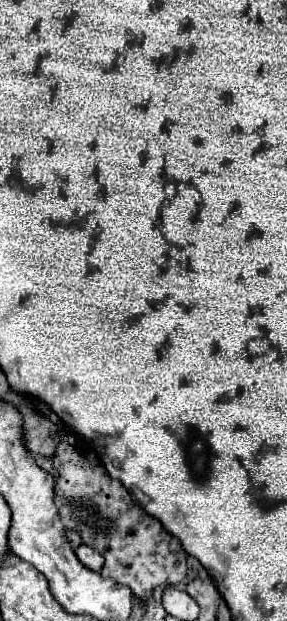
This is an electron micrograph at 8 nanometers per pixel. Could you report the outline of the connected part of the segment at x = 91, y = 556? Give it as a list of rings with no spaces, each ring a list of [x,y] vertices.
[[[81,544],[81,546],[75,550],[75,554],[77,554],[77,558],[79,558],[87,568],[91,568],[91,570],[95,570],[95,572],[101,572],[101,568],[103,568],[103,556],[101,556],[99,552],[95,552],[91,546]]]

